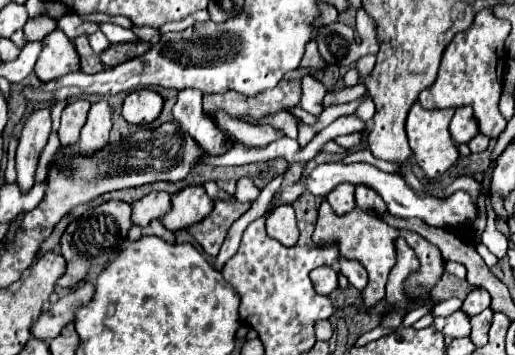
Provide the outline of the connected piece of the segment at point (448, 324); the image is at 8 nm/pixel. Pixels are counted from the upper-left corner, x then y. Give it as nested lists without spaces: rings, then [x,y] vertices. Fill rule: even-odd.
[[[456,310],[446,318],[434,318],[434,328],[450,338],[470,336],[470,316],[462,310]]]

